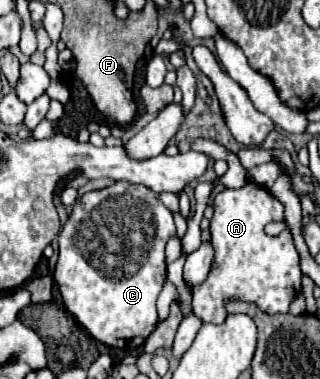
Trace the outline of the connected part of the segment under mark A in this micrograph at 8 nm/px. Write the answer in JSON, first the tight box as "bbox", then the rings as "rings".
{"bbox":[193,179,301,325],"rings":[[[247,179],[239,189],[223,189],[213,197],[215,215],[211,219],[211,245],[215,257],[209,277],[193,289],[193,315],[203,323],[221,325],[227,319],[227,301],[255,303],[263,313],[287,313],[291,301],[301,293],[299,253],[289,229],[277,237],[267,237],[263,227],[269,221],[285,221],[285,207],[263,185]]]}

